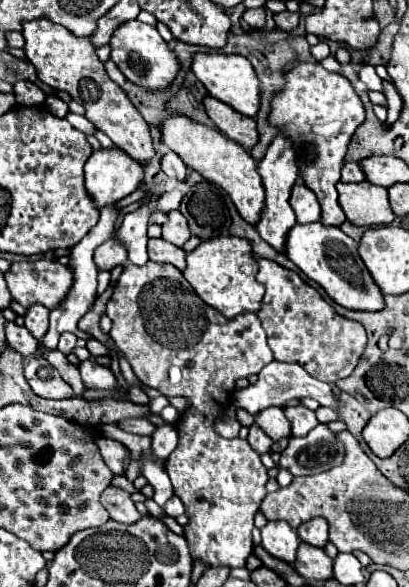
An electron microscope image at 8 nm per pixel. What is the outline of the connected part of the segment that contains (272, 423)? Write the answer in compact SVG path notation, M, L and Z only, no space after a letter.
M267 408L267 412L261 412L259 416L255 416L255 424L261 426L263 432L275 442L291 436L291 424L285 418L281 408Z

